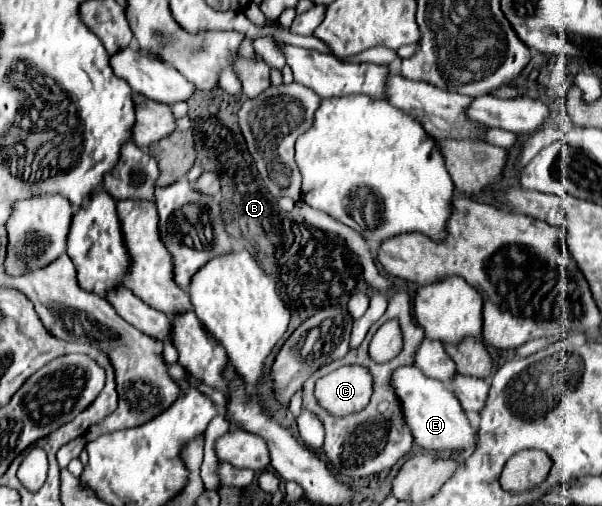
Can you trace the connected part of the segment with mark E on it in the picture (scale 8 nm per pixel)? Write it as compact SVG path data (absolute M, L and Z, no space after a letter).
M404 366L394 372L392 384L394 384L396 396L404 404L406 422L412 428L414 442L420 448L434 450L434 452L460 452L468 456L478 446L476 428L466 418L460 406L460 400L454 396L454 392L444 382L426 376L416 366Z

